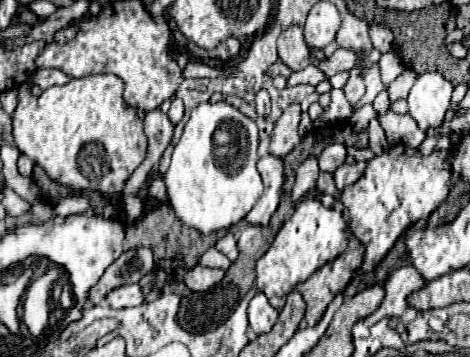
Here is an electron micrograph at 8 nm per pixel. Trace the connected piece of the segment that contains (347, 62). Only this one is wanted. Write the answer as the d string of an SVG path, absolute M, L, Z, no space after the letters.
M337 48L333 56L329 56L327 60L323 60L319 64L319 68L327 74L327 76L333 76L337 72L349 72L353 66L357 66L363 58L363 52L355 52L355 50L347 50L347 48Z

